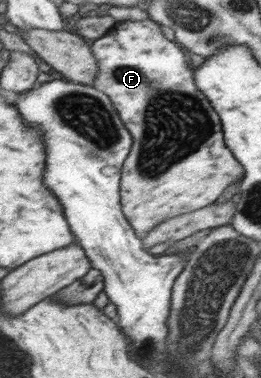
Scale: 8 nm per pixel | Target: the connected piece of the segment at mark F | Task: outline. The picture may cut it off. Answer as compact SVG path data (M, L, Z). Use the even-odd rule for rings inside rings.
M149 18L140 21L117 22L105 36L94 40L93 53L97 57L101 73L91 84L103 91L118 109L121 119L135 134L135 150L123 165L123 205L127 206L130 220L140 239L162 225L163 221L203 209L218 201L245 174L225 141L220 115L211 106L210 99L198 89L195 74L185 60L183 50L167 40L161 33L160 24Z

